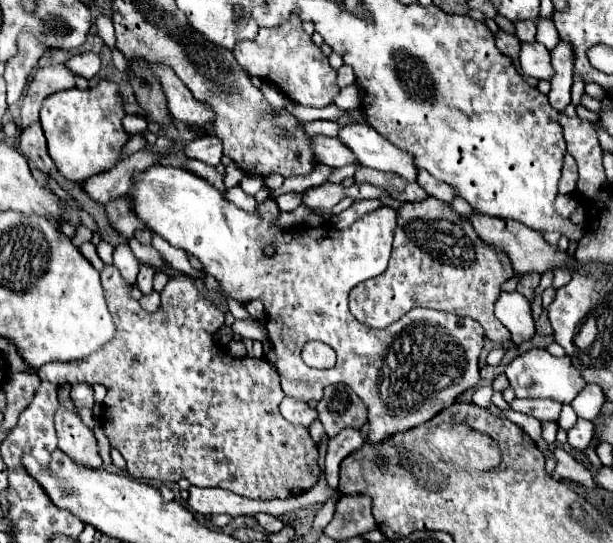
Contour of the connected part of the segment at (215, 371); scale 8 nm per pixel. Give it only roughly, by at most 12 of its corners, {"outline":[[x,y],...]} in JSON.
{"outline":[[114,265],[114,339],[48,363],[100,383],[134,479],[262,501],[318,483],[268,361],[212,341],[190,277],[146,313]]}

